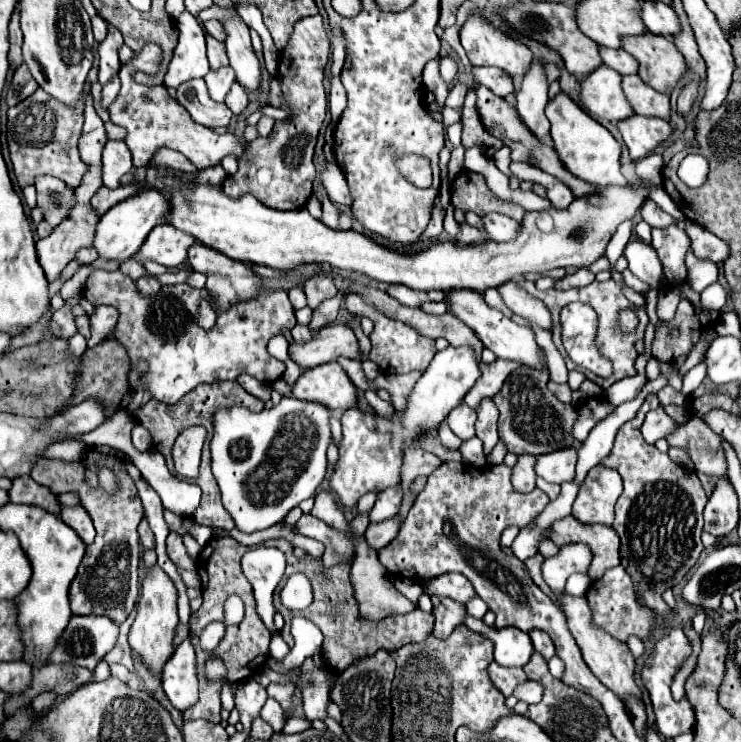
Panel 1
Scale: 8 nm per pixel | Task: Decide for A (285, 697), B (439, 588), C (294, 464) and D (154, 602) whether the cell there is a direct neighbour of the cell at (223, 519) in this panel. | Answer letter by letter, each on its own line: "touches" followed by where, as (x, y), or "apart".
A: apart
B: apart
C: touches (220, 492)
D: apart

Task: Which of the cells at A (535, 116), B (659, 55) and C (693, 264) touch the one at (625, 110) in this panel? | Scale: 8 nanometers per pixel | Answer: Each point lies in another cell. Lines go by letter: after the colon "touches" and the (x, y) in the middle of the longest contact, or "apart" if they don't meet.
A: apart
B: apart
C: apart

